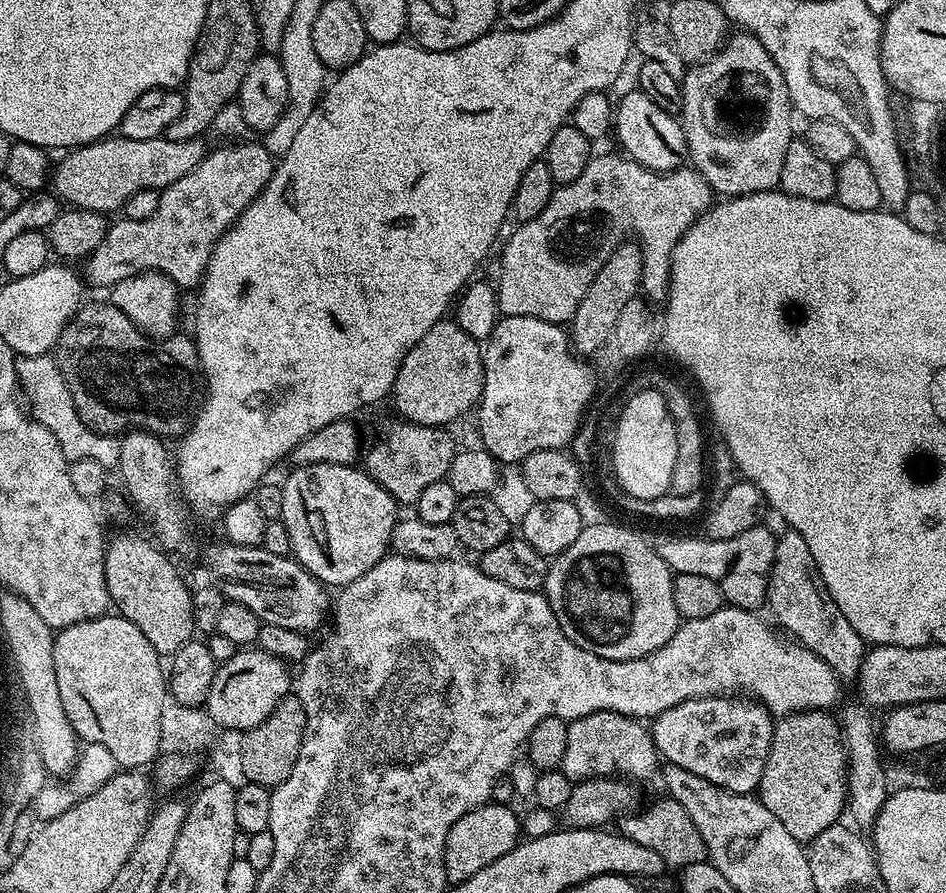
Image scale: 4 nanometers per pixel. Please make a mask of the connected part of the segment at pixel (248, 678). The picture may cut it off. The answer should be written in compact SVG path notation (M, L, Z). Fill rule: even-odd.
M237 650L234 658L230 658L216 669L206 705L209 719L221 729L233 728L236 734L243 734L249 728L258 726L258 722L268 717L270 710L274 710L274 706L278 706L278 702L282 702L282 698L289 695L294 684L294 676L288 672L291 672L289 665L270 654L259 650Z

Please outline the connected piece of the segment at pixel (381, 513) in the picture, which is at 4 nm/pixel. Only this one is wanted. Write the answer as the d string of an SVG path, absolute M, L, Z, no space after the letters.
M301 464L293 467L291 470L293 472L285 480L282 480L282 514L280 515L280 519L284 521L286 530L290 530L292 556L296 563L302 565L312 577L325 586L331 586L331 584L343 586L354 582L354 578L362 578L362 574L366 574L366 570L370 570L370 566L378 563L383 556L389 555L392 531L398 519L398 513L396 513L398 505L395 498L374 477L369 476L363 467L350 464Z

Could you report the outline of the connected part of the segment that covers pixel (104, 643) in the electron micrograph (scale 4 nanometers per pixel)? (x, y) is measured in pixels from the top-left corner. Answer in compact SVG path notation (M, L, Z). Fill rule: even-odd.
M105 614L98 618L90 618L78 622L74 626L66 626L59 629L55 633L56 641L54 642L54 674L58 674L58 692L62 694L62 704L66 710L66 716L70 718L70 722L74 726L77 737L81 741L92 743L100 743L114 754L119 767L124 770L140 770L157 759L161 755L160 739L162 738L162 710L166 701L170 696L170 688L166 683L166 668L160 665L162 660L161 653L154 650L154 646L150 646L150 642L142 635L142 630L138 630L138 626L134 626L134 622L130 622L125 616L119 614Z

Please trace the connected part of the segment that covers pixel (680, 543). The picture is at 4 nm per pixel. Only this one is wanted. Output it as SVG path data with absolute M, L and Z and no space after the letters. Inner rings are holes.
M765 526L742 530L729 540L709 540L703 534L697 536L672 536L658 544L661 558L667 562L673 573L702 574L710 582L718 582L725 601L734 608L759 609L768 594L768 577L772 574L774 550L777 537Z

